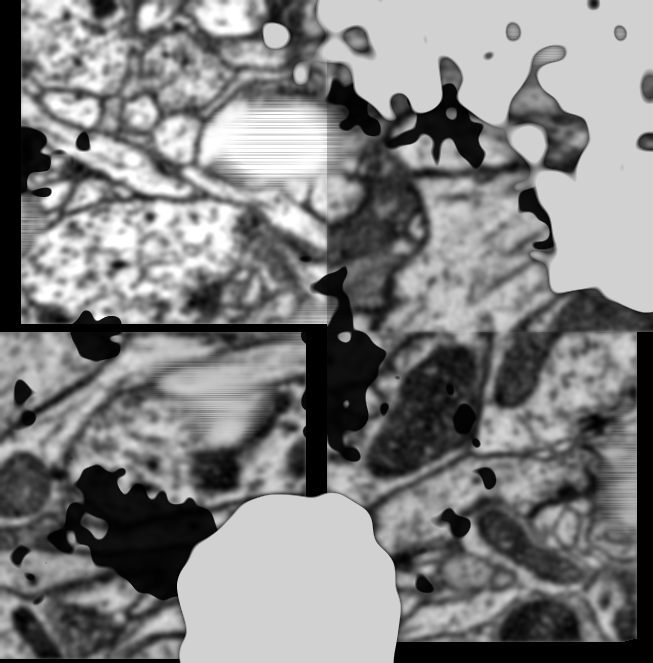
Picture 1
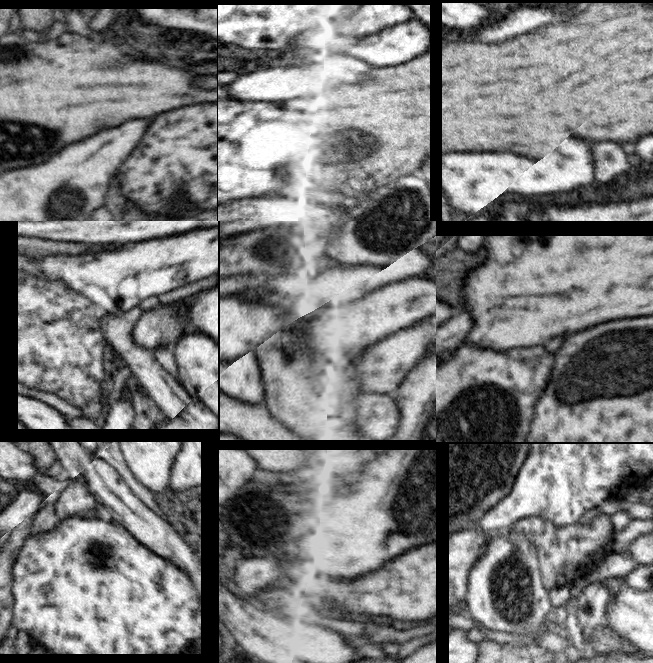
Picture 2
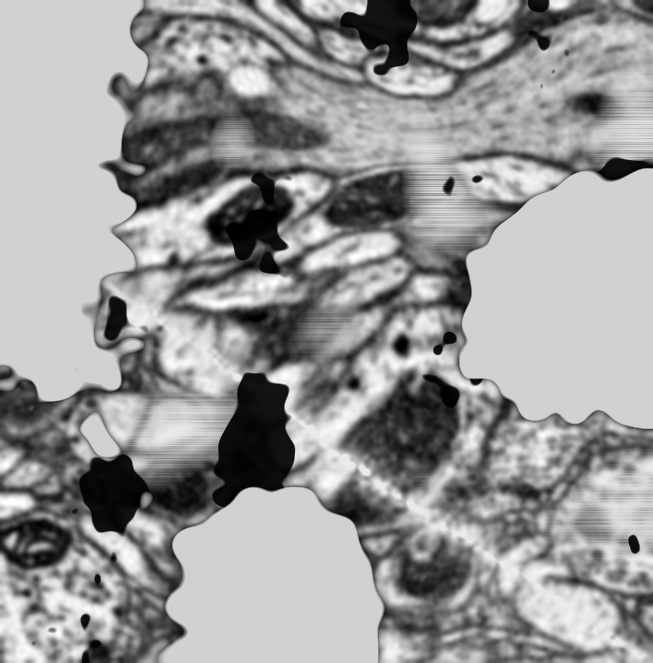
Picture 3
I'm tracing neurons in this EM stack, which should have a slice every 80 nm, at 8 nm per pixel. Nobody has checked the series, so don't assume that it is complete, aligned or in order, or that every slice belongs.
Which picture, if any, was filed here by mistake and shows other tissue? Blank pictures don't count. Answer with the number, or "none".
none

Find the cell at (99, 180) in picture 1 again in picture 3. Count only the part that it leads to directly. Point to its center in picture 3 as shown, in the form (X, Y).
(30, 473)

